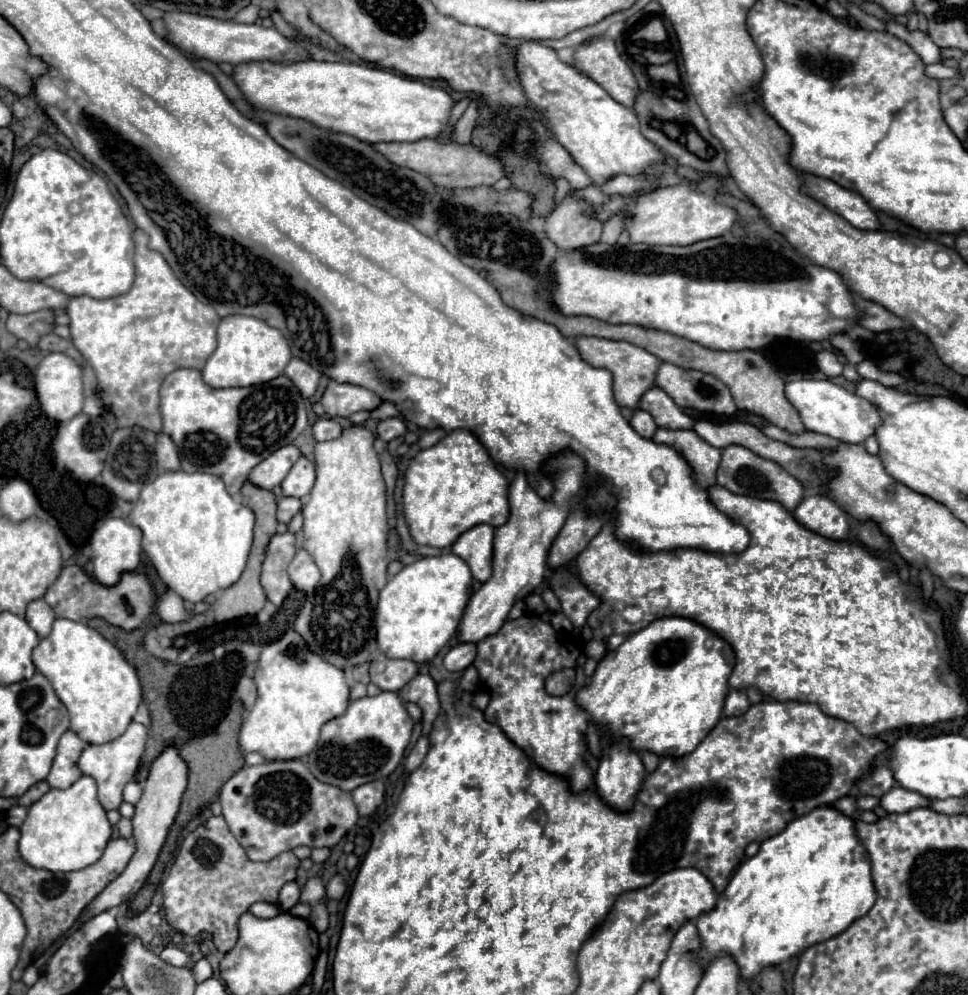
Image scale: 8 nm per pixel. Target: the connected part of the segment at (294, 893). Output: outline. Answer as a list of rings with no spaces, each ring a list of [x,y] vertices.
[[[287,882],[283,888],[281,888],[281,892],[279,892],[279,902],[277,902],[277,906],[281,908],[281,910],[291,910],[297,902],[299,902],[299,886],[297,886],[297,882]]]

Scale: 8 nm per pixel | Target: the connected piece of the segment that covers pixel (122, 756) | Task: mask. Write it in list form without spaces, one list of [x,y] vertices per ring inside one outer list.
[[[131,722],[123,736],[107,744],[89,744],[83,740],[81,772],[95,778],[99,788],[99,802],[105,810],[115,810],[123,802],[123,788],[139,768],[139,760],[145,752],[145,740],[147,740],[147,728],[137,722]]]

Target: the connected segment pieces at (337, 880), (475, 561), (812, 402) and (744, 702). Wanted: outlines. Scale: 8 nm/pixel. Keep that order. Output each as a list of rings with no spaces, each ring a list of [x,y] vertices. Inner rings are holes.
[[[335,874],[335,876],[327,882],[325,890],[327,890],[327,898],[329,898],[329,900],[341,900],[341,896],[343,896],[345,890],[347,890],[347,886],[345,886],[343,878],[341,878],[339,874]]]
[[[477,524],[471,530],[463,532],[451,546],[451,552],[467,562],[473,578],[479,582],[485,582],[491,574],[493,534],[495,534],[493,526]]]
[[[797,380],[785,386],[787,400],[797,408],[807,430],[831,436],[845,444],[863,444],[875,434],[877,426],[883,422],[879,410],[865,398],[849,392],[847,388],[831,380]]]
[[[731,690],[727,700],[725,700],[725,716],[739,716],[749,710],[751,702],[743,690]]]

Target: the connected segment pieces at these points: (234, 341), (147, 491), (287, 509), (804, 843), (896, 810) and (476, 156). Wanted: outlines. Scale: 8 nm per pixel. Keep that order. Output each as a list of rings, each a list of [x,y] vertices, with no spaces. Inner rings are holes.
[[[227,316],[217,328],[217,348],[203,368],[203,382],[211,388],[231,388],[231,386],[255,386],[269,382],[283,374],[287,362],[291,360],[291,348],[285,336],[267,326],[259,318],[251,316]]]
[[[163,472],[153,482],[145,484],[135,508],[129,514],[129,522],[143,532],[143,550],[155,566],[159,578],[167,588],[179,594],[187,602],[201,602],[205,596],[233,586],[243,570],[253,544],[255,514],[241,502],[237,502],[223,486],[223,480],[215,474],[199,472]]]
[[[281,498],[277,506],[277,520],[287,524],[297,512],[301,512],[303,502],[299,498]]]
[[[831,806],[815,808],[809,814],[795,818],[783,832],[761,842],[759,852],[737,868],[723,894],[725,896],[717,898],[713,910],[703,912],[695,920],[703,942],[699,960],[707,966],[715,956],[729,954],[739,964],[743,978],[751,978],[765,966],[781,964],[815,942],[841,934],[855,918],[867,914],[867,910],[875,904],[871,862],[865,846],[857,838],[855,822]]]
[[[895,786],[891,792],[887,792],[883,798],[881,798],[881,806],[891,812],[891,814],[905,814],[907,810],[915,810],[915,808],[925,808],[929,806],[931,800],[921,796],[919,792],[911,792],[911,790],[905,790],[901,786]]]
[[[423,138],[417,142],[379,142],[373,144],[377,152],[381,152],[391,164],[407,166],[419,174],[427,174],[435,186],[443,186],[447,190],[463,190],[471,186],[493,186],[499,178],[503,178],[503,166],[497,158],[485,156],[475,146],[459,146],[459,144],[441,144],[435,138]]]

